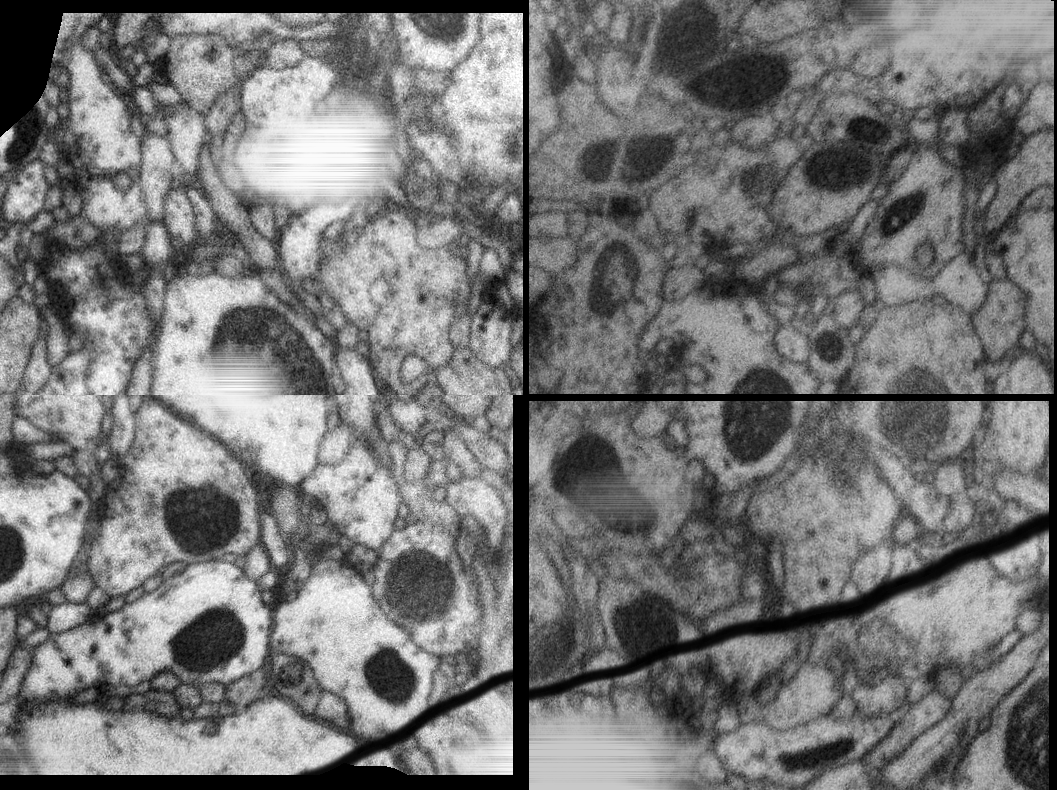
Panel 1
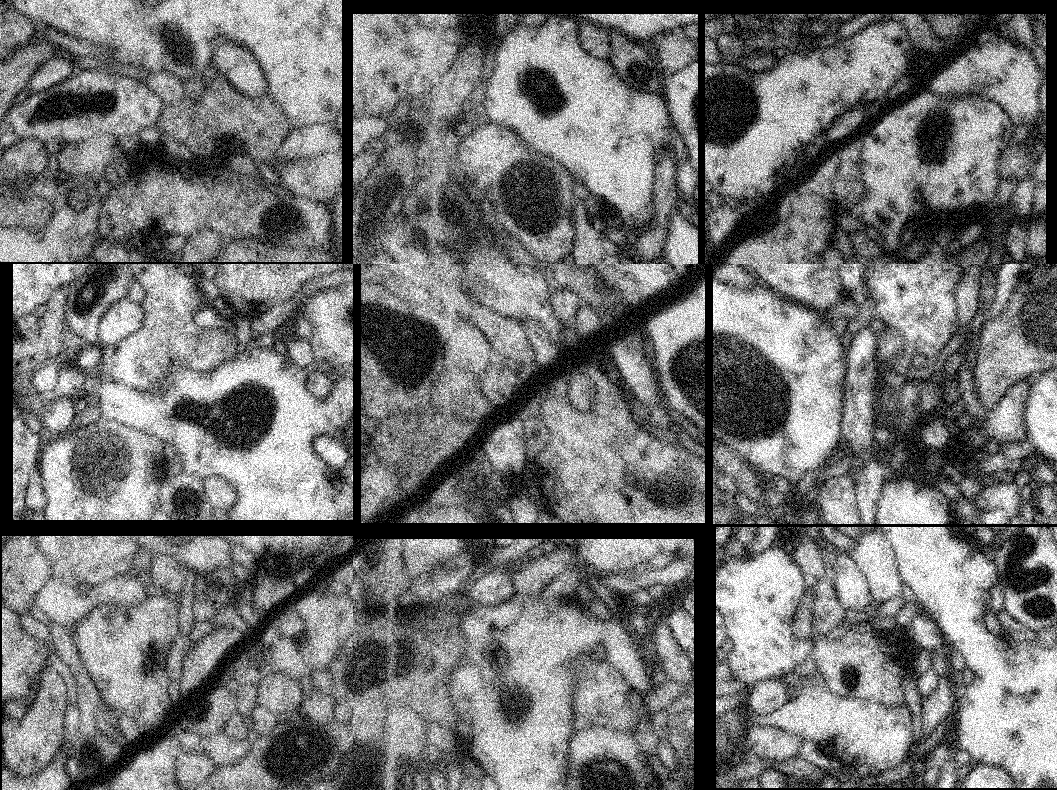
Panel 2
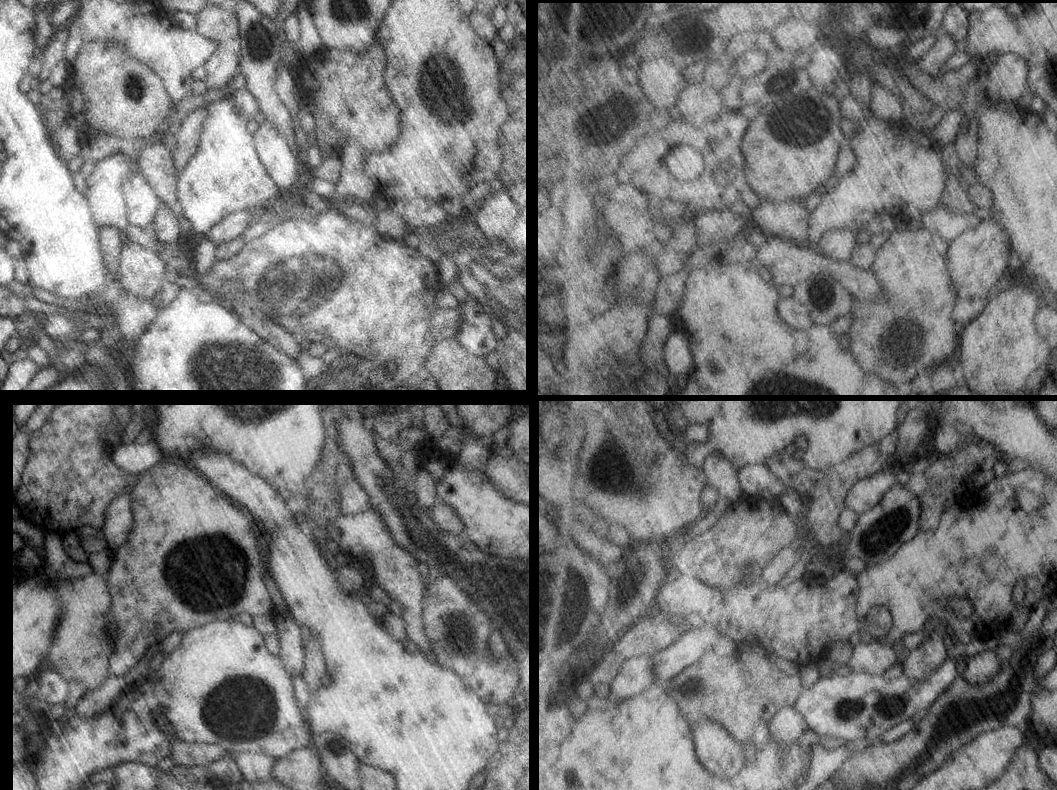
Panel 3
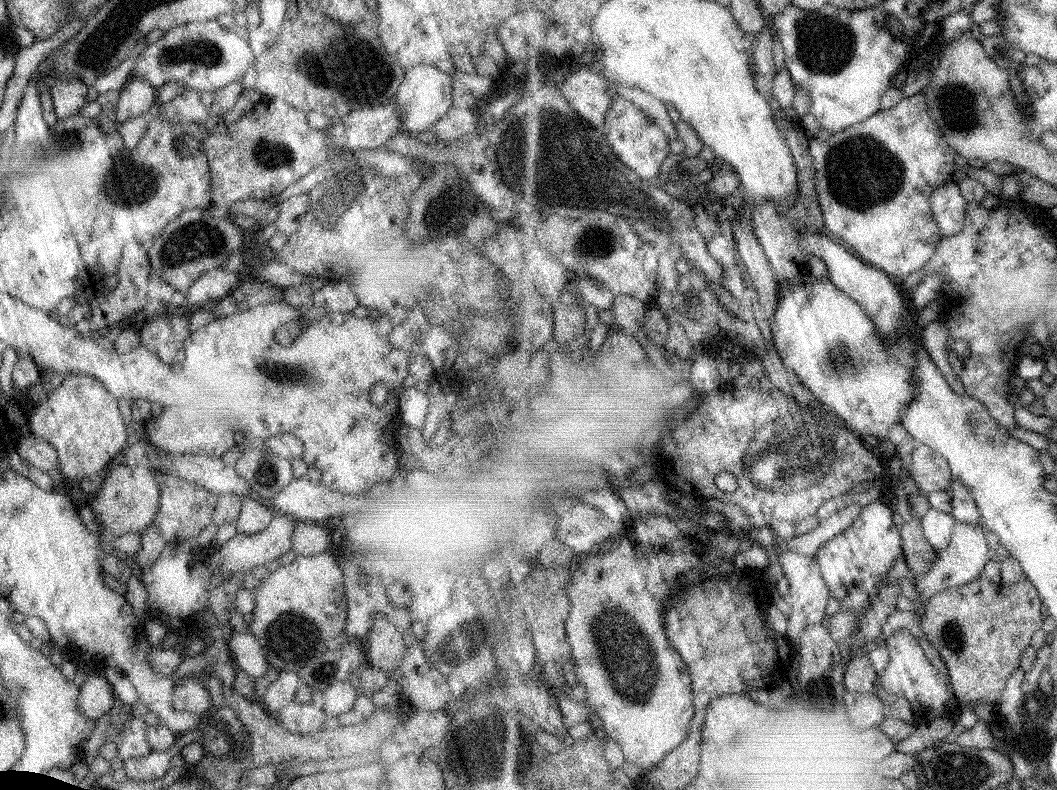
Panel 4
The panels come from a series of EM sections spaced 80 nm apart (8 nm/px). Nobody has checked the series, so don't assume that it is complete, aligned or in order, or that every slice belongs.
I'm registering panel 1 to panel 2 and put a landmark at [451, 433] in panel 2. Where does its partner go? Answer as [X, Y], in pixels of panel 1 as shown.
[565, 379]

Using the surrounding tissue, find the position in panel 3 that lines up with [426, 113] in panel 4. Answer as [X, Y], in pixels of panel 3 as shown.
[648, 652]

